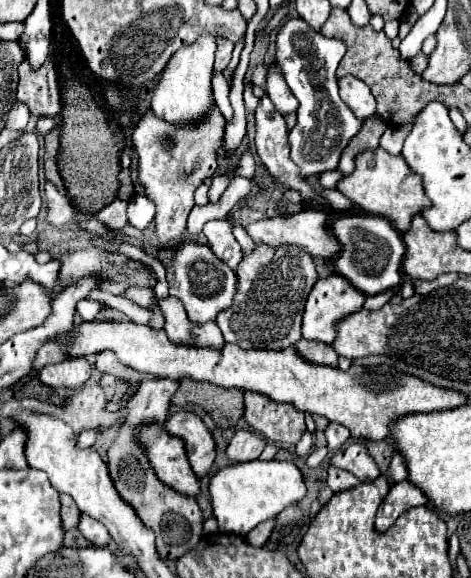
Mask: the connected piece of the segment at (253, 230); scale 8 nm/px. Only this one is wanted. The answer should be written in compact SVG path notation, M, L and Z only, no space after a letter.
M303 210L297 214L287 214L287 216L275 218L275 222L253 222L253 224L245 226L245 230L255 244L267 244L273 248L299 246L313 258L329 260L339 252L337 240L327 232L327 214L319 212L319 210Z

